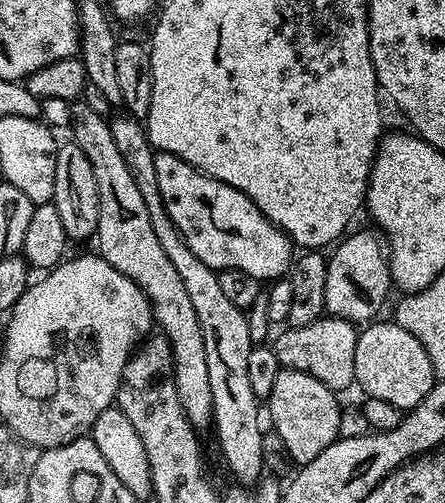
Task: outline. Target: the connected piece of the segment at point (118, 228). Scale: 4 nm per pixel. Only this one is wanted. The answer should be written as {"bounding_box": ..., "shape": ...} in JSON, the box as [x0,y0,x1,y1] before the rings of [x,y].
{"bounding_box":[68,101,212,431],"shape":[[[85,101],[72,103],[71,121],[68,126],[71,140],[89,158],[94,181],[97,182],[99,219],[95,238],[98,253],[108,264],[113,265],[123,276],[130,277],[146,293],[151,301],[153,322],[168,339],[172,347],[172,362],[175,365],[175,389],[182,402],[183,411],[192,426],[202,431],[212,421],[210,379],[207,376],[206,351],[202,342],[201,326],[198,325],[194,305],[187,296],[178,269],[162,250],[154,227],[149,219],[149,210],[142,193],[131,176],[126,161],[119,155],[111,136],[105,116],[101,116]]]}

